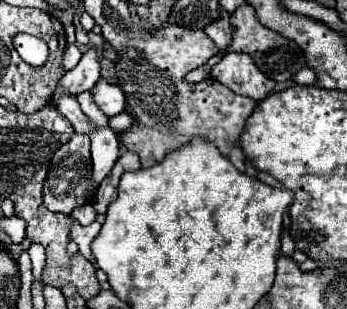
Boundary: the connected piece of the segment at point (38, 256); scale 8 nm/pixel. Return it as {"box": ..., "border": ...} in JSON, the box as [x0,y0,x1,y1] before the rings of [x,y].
{"box":[28,244,46,280],"border":[[[32,244],[30,250],[28,250],[28,254],[32,258],[32,272],[34,272],[34,280],[36,280],[36,278],[40,278],[42,268],[44,268],[44,260],[46,260],[44,248],[40,244]]]}

